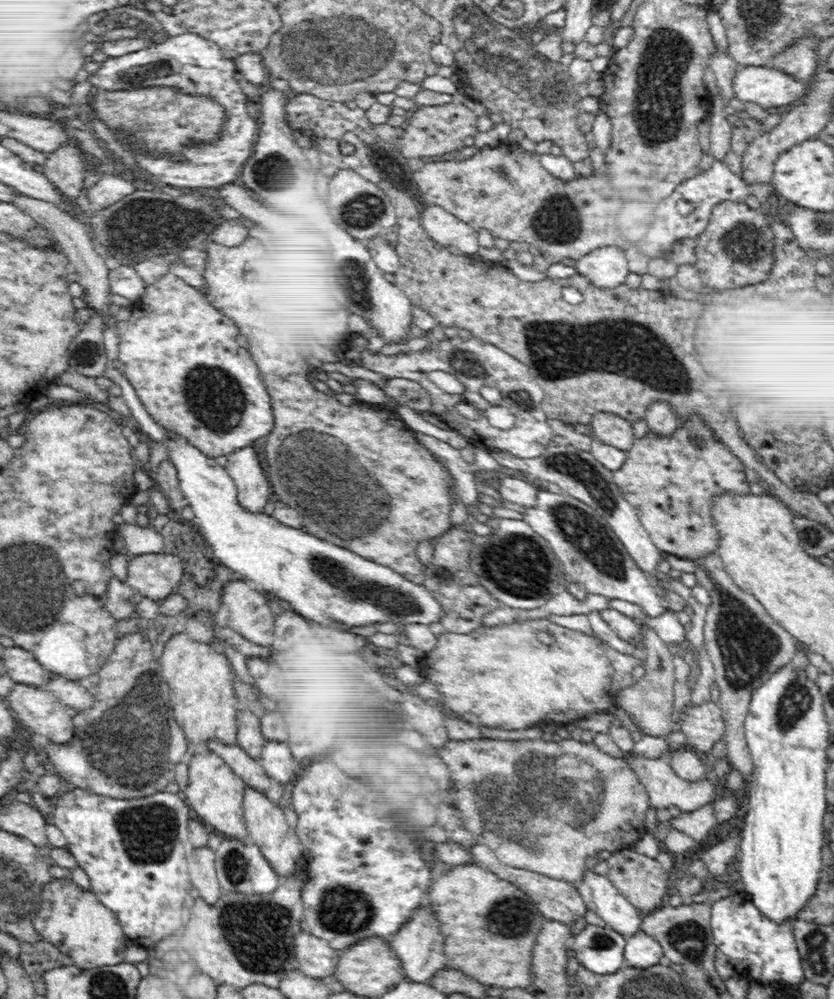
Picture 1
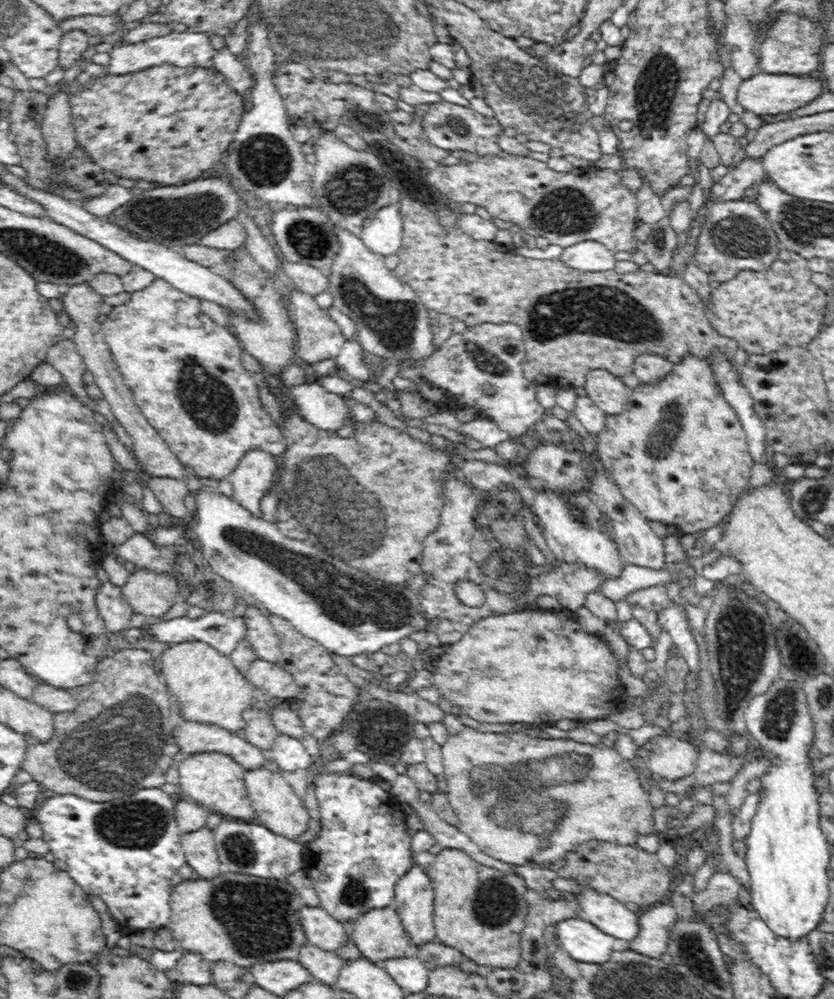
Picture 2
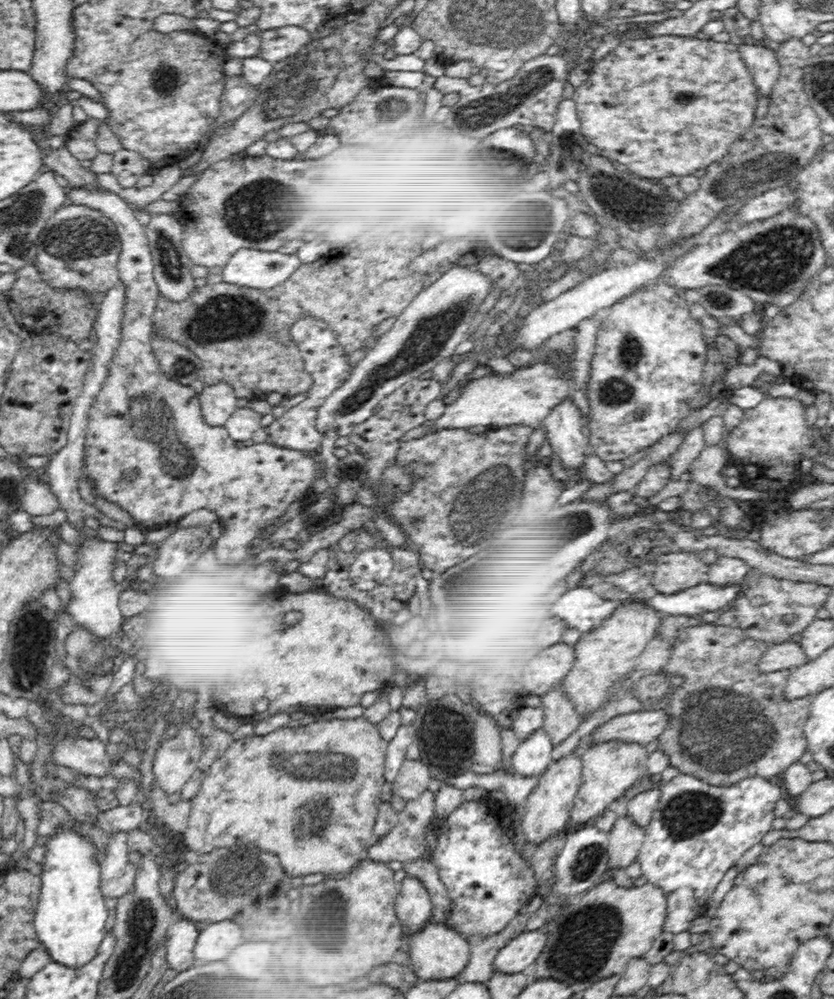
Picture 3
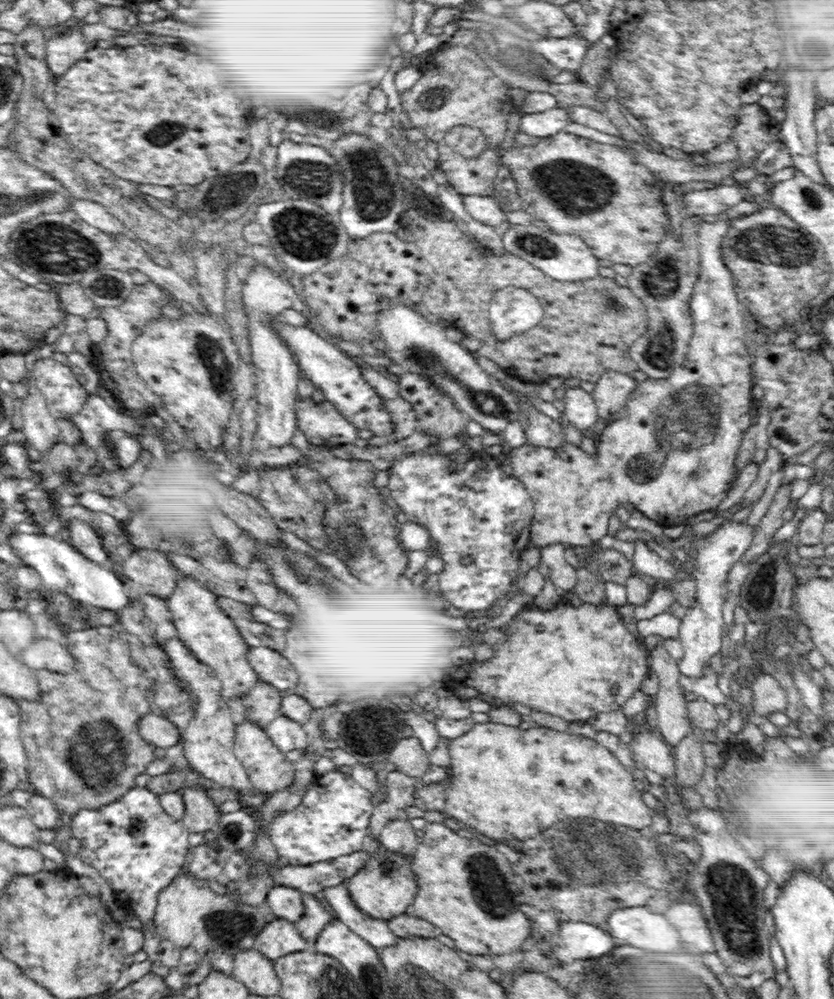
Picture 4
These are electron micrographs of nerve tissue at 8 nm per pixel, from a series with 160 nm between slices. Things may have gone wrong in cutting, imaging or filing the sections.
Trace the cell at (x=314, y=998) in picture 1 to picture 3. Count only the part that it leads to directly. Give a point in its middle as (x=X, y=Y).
(x=504, y=988)

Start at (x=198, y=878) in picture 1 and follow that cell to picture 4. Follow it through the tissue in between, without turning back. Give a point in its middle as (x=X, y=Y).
(x=201, y=815)

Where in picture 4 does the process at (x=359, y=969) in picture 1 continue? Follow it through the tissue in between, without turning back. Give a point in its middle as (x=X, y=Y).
(x=383, y=888)

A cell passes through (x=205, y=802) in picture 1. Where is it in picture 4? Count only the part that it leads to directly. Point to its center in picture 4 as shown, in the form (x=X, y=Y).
(x=210, y=740)

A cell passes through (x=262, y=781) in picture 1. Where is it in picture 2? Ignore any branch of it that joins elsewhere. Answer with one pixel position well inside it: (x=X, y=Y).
(x=198, y=738)

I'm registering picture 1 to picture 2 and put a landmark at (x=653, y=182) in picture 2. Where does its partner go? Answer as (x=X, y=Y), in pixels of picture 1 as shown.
(x=654, y=177)

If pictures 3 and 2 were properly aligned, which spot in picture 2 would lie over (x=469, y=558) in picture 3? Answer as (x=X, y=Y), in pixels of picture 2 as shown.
(x=352, y=568)

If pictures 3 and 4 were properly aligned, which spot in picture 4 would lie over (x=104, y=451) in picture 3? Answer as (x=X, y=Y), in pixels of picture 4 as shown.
(x=726, y=454)

